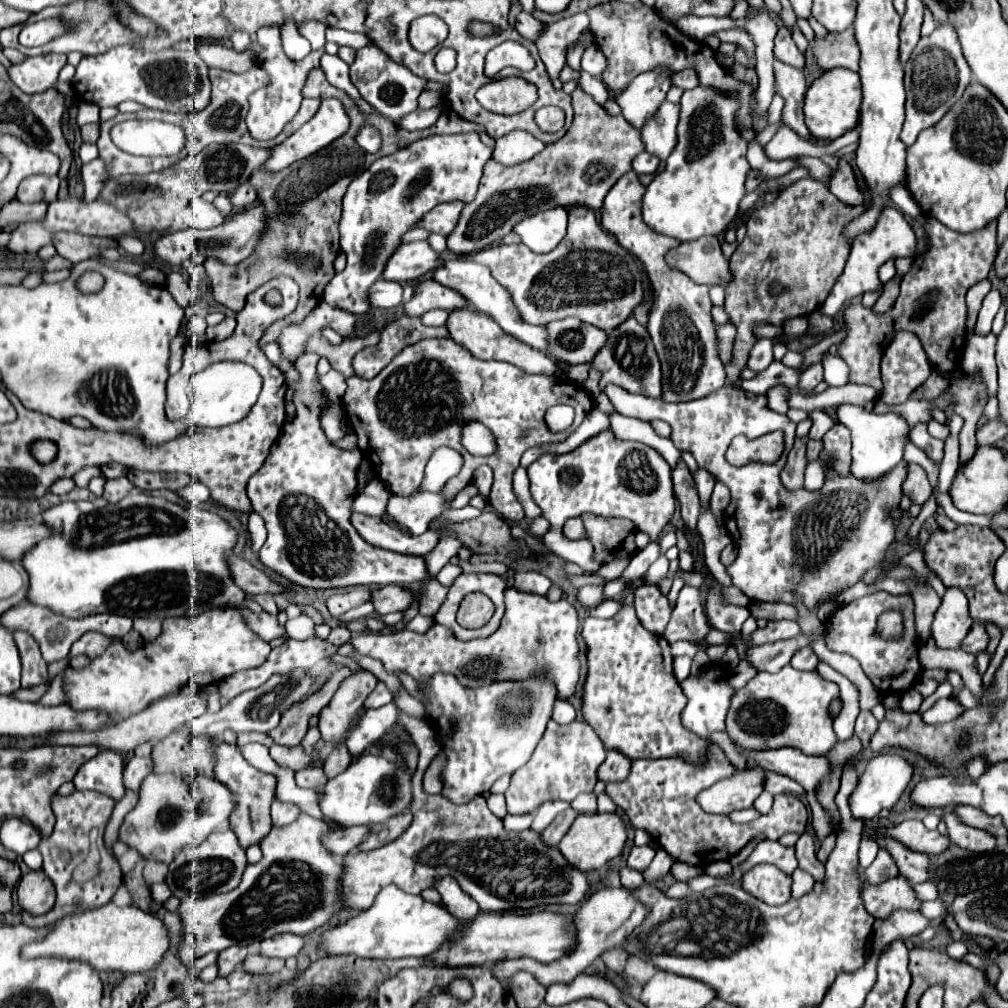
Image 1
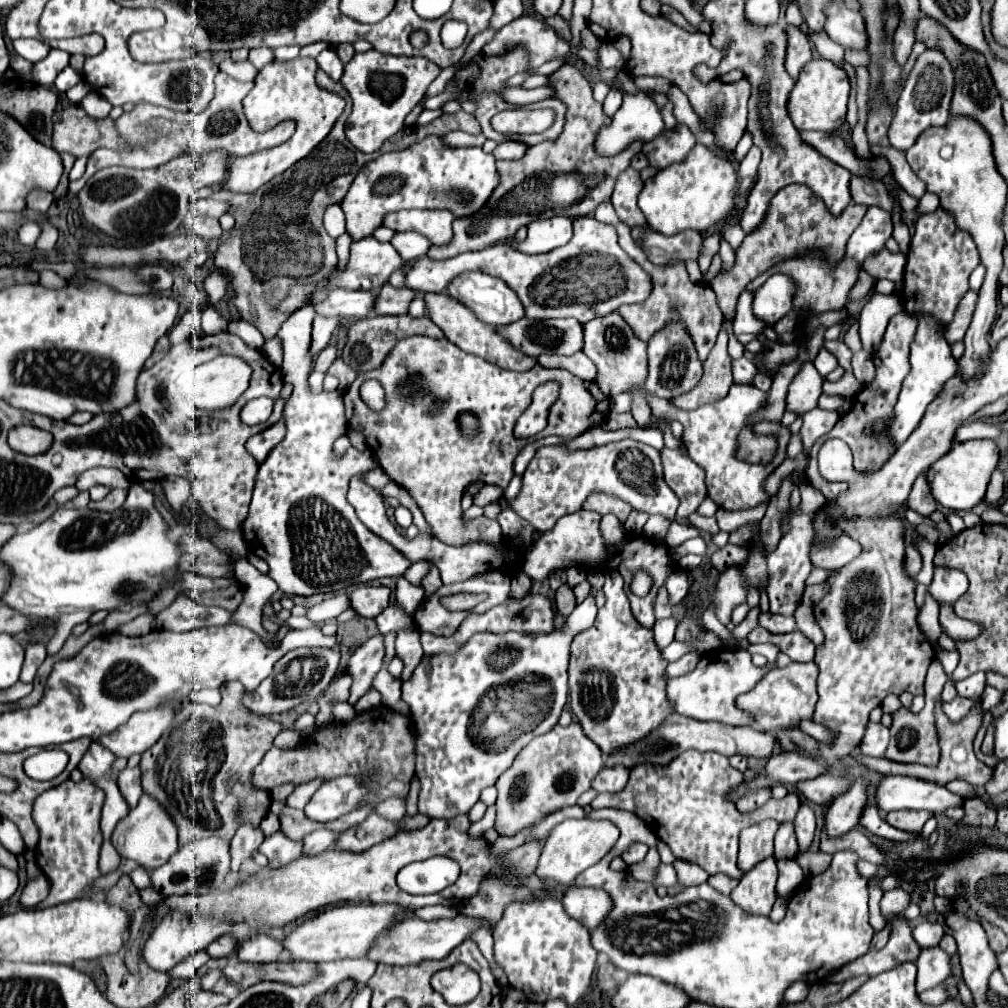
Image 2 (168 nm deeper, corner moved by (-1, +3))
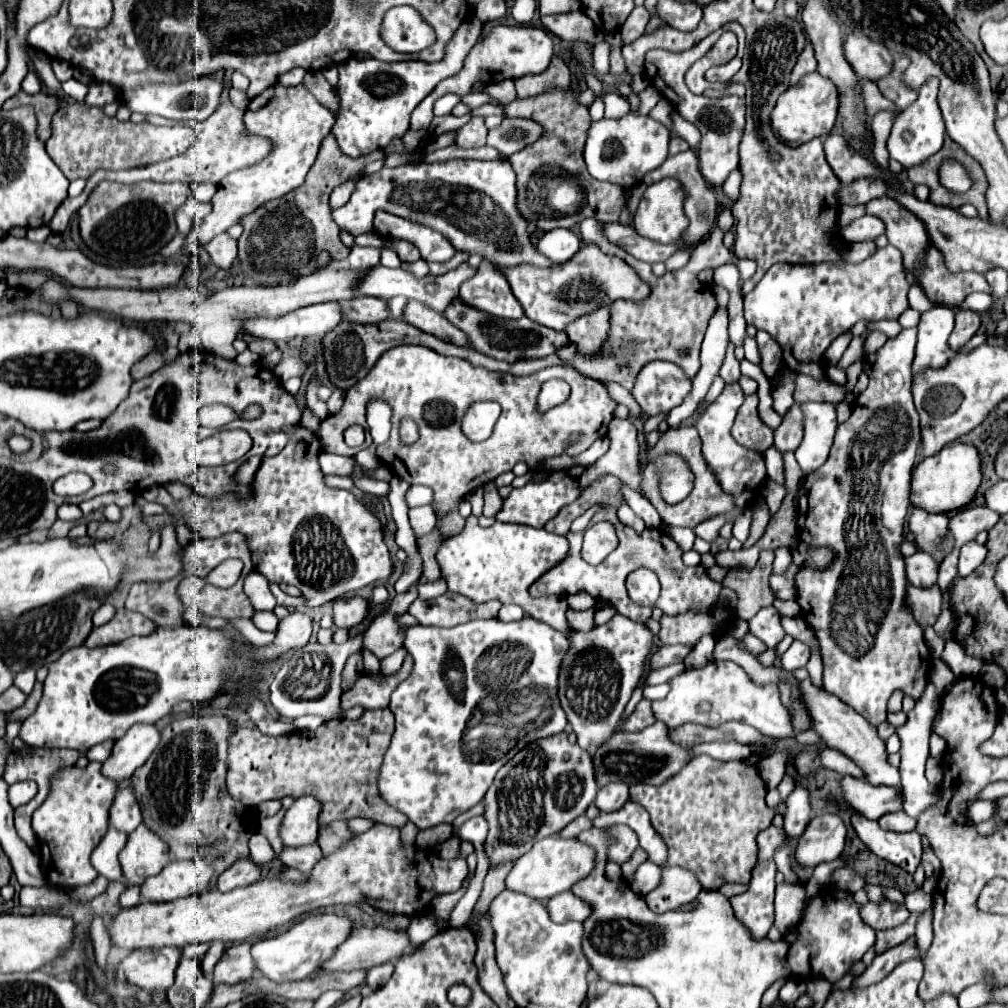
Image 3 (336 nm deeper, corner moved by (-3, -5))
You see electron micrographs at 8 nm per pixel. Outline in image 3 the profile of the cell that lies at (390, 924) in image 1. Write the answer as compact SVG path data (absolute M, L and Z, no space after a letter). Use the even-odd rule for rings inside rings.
M314 914L308 916L300 922L296 922L290 930L272 936L272 938L262 938L252 944L250 954L254 958L256 970L270 978L272 982L288 982L288 980L304 980L316 966L326 962L334 950L348 938L352 930L352 922L344 916L336 914Z

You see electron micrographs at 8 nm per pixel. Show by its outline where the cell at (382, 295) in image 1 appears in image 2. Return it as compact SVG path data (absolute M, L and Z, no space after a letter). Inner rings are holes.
M334 290L322 304L314 306L316 314L342 316L342 318L366 318L374 308L376 292L372 290Z

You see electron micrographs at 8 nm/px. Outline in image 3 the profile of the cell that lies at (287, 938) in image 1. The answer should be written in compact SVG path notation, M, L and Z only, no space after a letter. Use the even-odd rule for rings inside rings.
M240 942L228 946L220 956L212 972L214 986L218 984L238 984L250 980L254 974L254 960L250 956L250 942Z

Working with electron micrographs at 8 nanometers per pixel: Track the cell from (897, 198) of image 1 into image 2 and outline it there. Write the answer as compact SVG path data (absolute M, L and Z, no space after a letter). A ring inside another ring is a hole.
M926 192L920 200L918 200L918 204L916 204L916 214L926 214L926 212L934 212L936 208L940 206L940 200L934 196L934 194L930 194L930 192Z

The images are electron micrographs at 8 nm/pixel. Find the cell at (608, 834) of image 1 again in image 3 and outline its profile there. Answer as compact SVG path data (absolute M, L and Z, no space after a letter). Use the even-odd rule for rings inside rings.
M544 838L536 842L536 846L514 860L512 870L506 876L506 890L526 894L536 900L550 900L552 896L570 890L578 880L586 878L590 870L594 868L594 850L576 838L564 840L564 838Z

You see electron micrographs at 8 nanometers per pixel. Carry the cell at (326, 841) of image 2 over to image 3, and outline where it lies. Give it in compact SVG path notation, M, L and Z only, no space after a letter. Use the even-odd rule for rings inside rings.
M318 844L298 846L298 848L284 848L278 854L278 860L284 868L296 868L304 874L308 874L320 858L322 858L322 850L320 850Z

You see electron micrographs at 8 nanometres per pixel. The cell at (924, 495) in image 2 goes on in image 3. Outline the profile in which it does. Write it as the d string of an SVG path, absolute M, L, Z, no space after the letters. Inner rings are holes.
M912 508L908 518L908 528L916 536L918 550L930 554L938 562L944 560L942 544L948 536L948 516L946 514L930 514L922 508Z

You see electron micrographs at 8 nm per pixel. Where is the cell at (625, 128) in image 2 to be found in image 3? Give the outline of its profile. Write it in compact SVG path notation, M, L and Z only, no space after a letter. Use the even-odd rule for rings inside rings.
M628 112L618 120L602 118L592 122L582 154L592 178L620 184L624 190L630 190L642 182L648 170L658 168L668 158L668 140L670 132L664 124L652 120L650 116Z

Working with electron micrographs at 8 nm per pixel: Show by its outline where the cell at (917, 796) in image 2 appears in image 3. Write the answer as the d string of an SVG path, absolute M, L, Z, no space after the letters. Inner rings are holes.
M844 776L840 780L840 790L842 802L870 820L878 820L886 812L902 810L900 794L890 786L872 786L862 778Z

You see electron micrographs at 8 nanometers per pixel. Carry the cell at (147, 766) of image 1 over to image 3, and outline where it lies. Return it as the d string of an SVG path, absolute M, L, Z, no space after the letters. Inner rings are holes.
M124 788L116 794L112 802L112 810L108 812L108 818L110 818L110 826L114 826L124 834L130 834L132 830L136 830L136 826L142 824L140 806L130 788Z

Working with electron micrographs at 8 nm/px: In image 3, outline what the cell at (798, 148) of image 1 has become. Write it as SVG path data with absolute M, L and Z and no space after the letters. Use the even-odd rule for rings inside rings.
M727 206L723 208L720 213L718 212L718 216L716 218L716 224L720 227L724 232L729 231L734 225L734 218L732 216L731 207Z

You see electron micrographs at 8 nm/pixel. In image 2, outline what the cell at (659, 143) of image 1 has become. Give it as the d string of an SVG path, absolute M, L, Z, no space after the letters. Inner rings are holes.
M678 124L674 130L664 130L658 134L654 142L646 142L644 154L648 156L650 166L664 168L674 162L682 162L694 144L696 138L692 130L686 124Z

